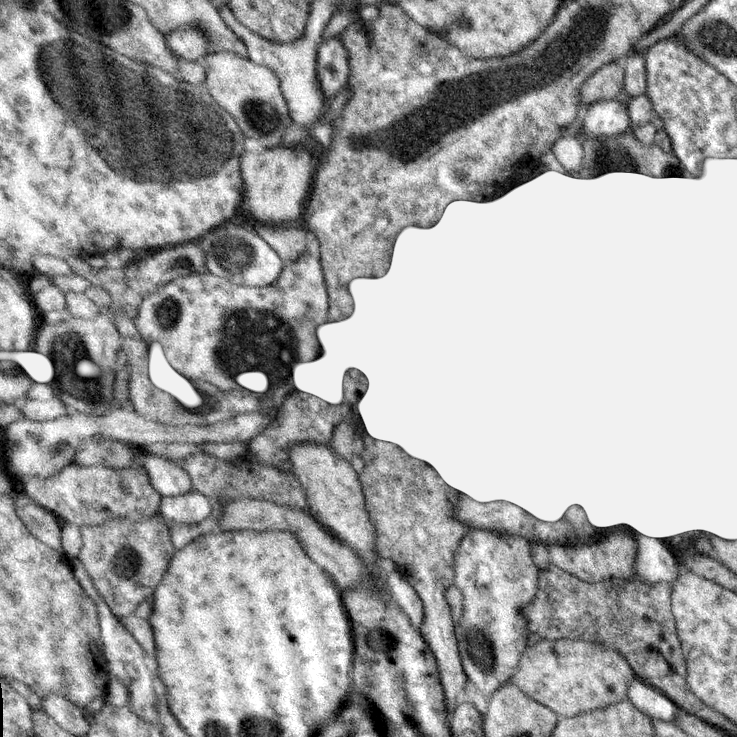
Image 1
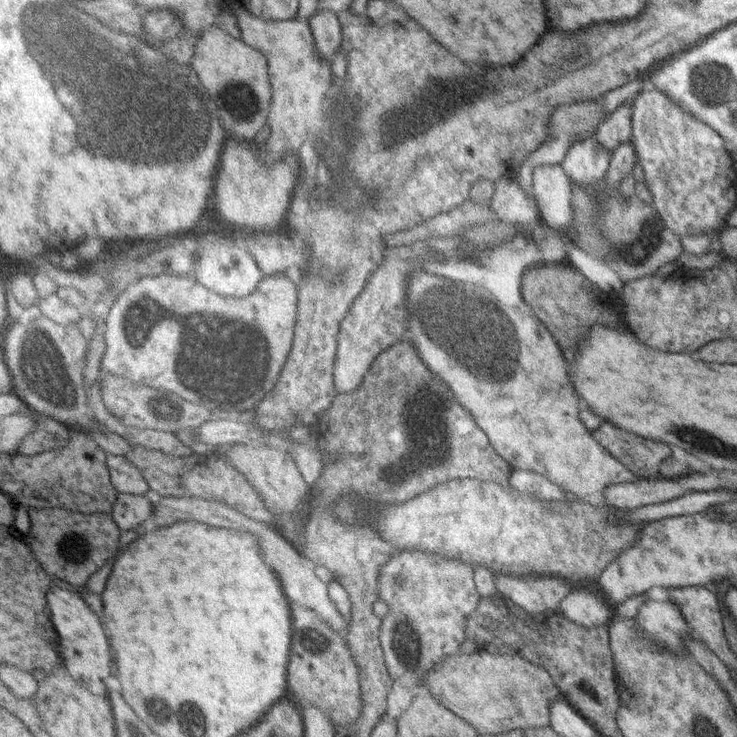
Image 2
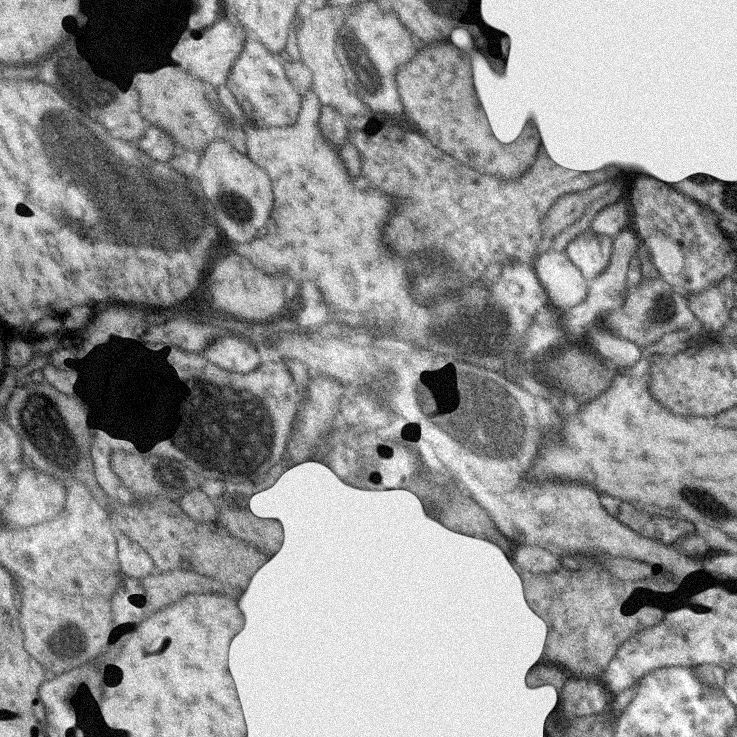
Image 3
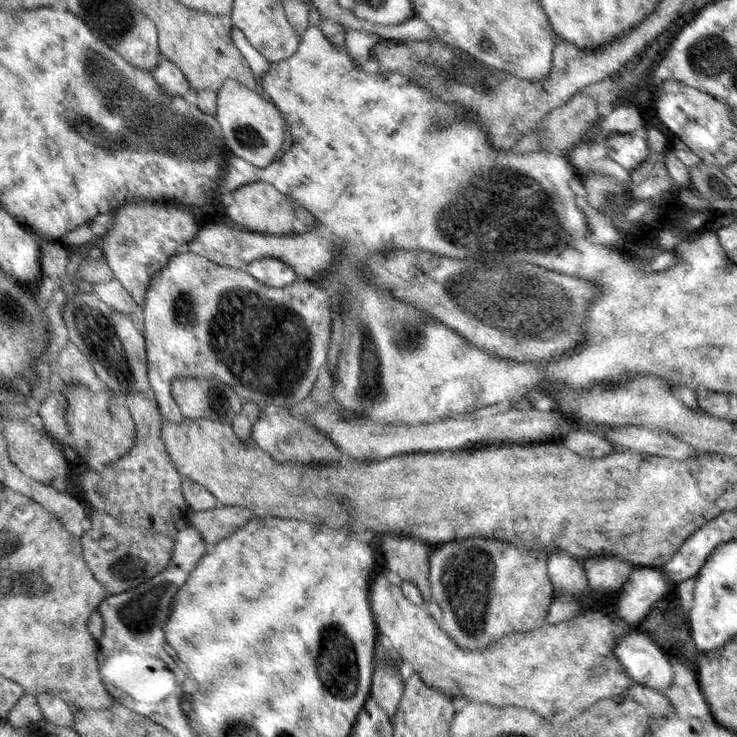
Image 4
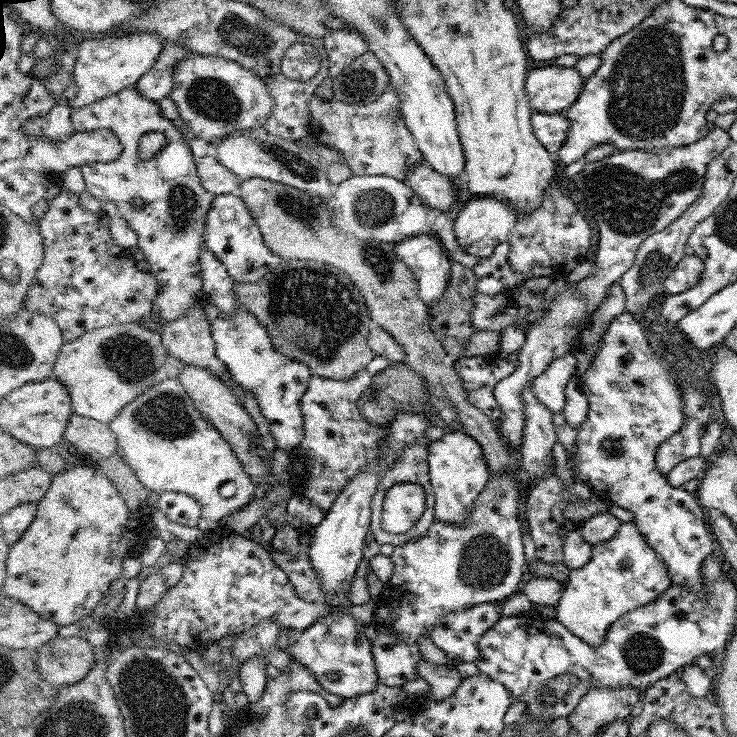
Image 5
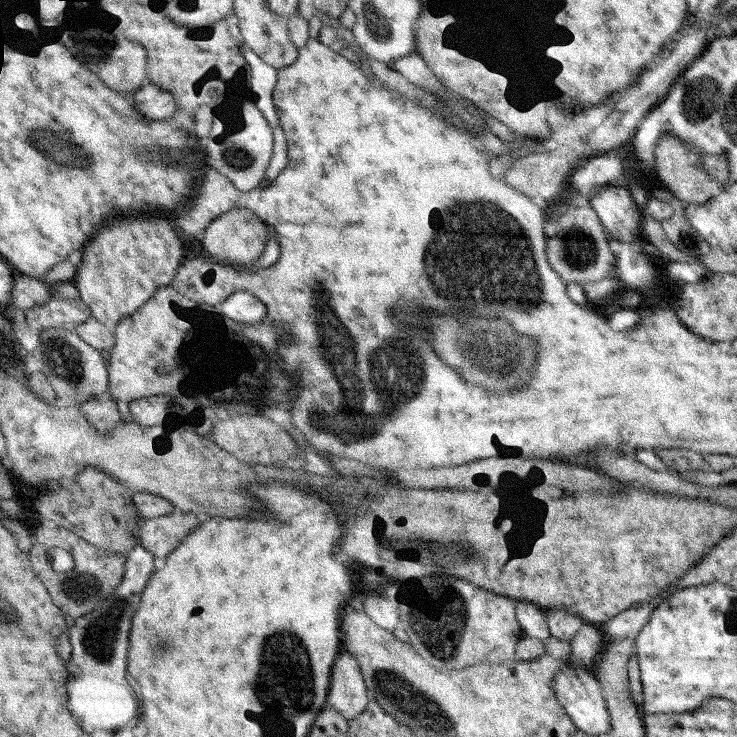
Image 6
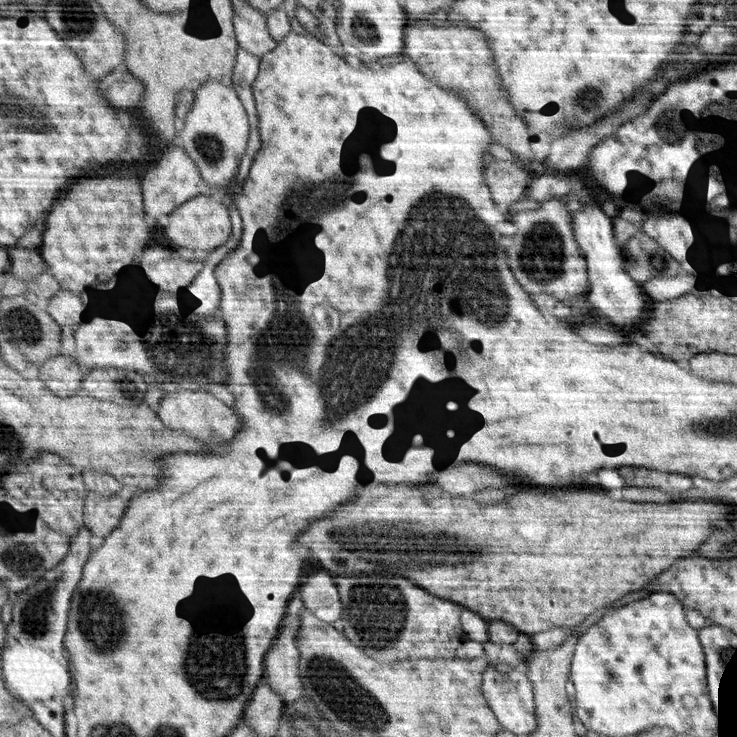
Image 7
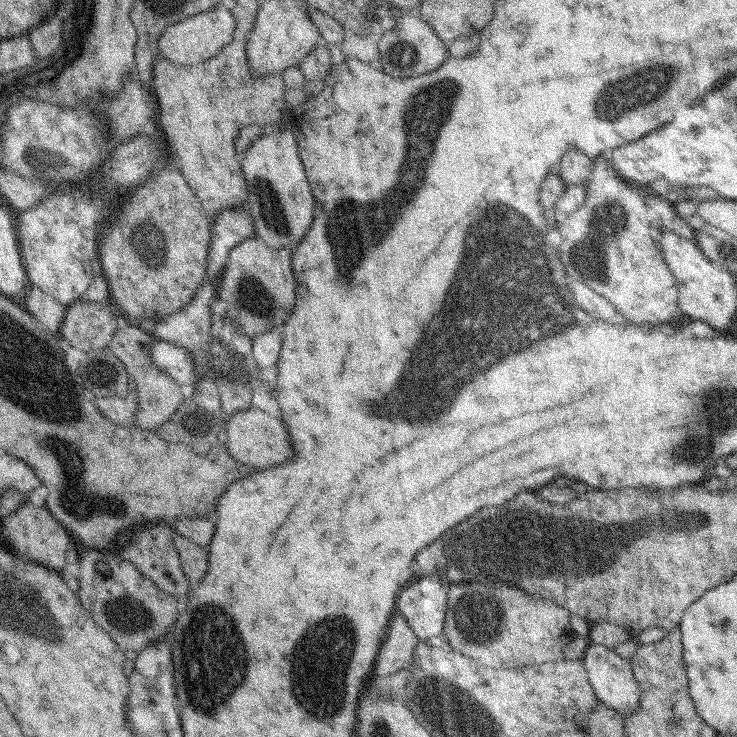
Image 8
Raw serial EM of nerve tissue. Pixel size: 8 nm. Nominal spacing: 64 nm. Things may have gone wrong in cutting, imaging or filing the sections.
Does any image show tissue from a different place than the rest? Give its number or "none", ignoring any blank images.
5

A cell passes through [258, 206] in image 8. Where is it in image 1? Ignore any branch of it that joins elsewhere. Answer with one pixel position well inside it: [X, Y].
[253, 93]

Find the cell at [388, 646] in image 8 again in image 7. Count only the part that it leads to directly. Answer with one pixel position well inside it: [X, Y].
[283, 676]

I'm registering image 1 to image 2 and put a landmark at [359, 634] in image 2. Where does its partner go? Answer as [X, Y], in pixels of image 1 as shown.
[430, 628]

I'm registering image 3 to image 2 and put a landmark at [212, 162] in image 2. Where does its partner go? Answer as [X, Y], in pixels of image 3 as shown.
[213, 255]

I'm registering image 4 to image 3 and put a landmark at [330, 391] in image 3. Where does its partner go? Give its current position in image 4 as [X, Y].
[362, 297]

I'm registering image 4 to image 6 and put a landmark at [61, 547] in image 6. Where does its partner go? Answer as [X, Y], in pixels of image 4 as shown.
[111, 530]

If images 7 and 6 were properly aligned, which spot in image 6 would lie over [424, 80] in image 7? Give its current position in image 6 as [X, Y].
[445, 80]

